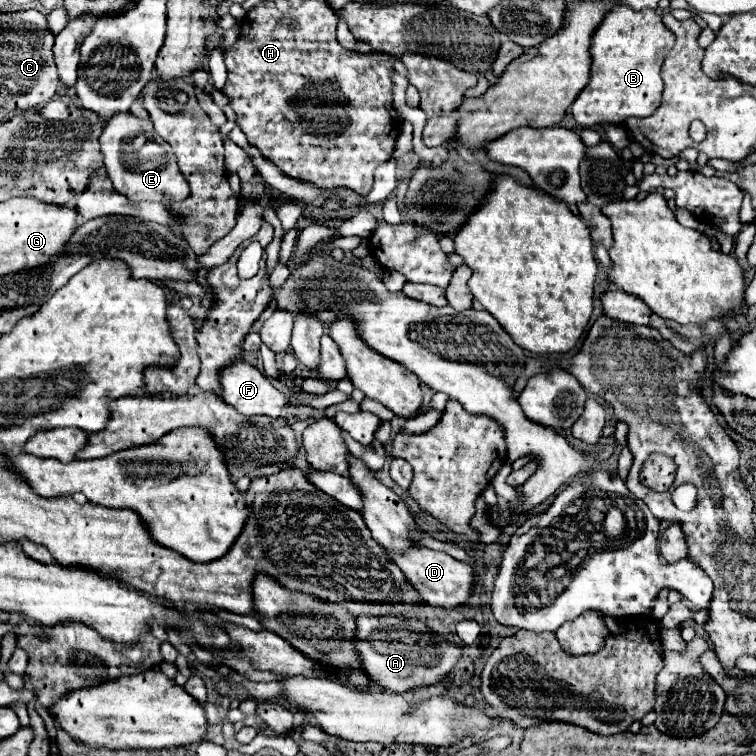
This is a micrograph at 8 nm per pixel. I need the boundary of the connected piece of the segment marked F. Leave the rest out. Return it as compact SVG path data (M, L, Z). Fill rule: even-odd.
M236 362L220 372L222 400L232 404L242 416L280 418L286 396L278 392L272 382L254 366Z

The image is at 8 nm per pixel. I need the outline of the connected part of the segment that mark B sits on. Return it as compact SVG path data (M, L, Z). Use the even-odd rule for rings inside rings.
M628 6L610 10L592 36L592 76L570 106L574 120L580 126L620 126L630 116L644 118L656 112L662 96L660 66L674 40L656 10L636 12Z

